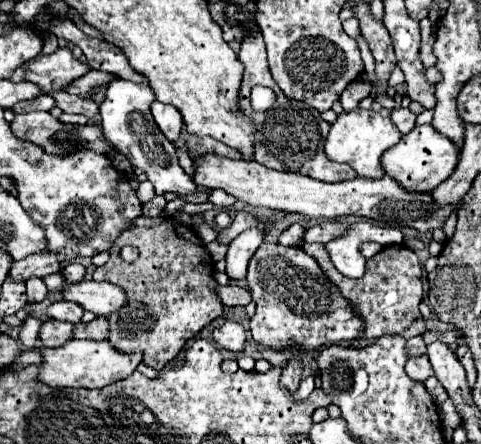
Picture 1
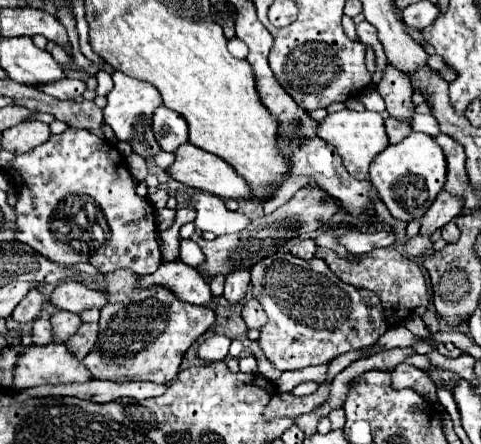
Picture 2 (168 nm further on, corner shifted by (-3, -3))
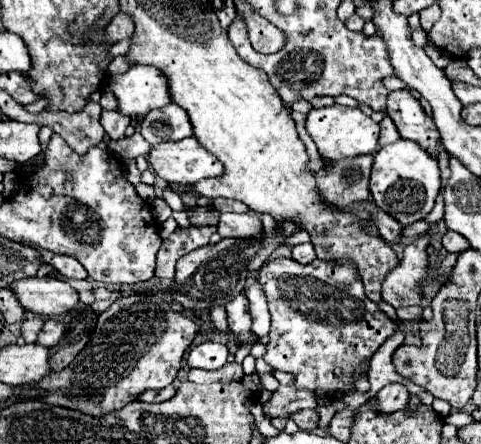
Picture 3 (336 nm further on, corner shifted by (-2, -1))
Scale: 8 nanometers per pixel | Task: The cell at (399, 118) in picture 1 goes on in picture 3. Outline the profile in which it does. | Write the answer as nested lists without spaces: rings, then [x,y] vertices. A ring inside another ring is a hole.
[[[386,115],[382,121],[380,121],[380,145],[388,145],[388,143],[394,143],[398,141],[400,135],[398,135],[398,129],[394,125],[394,121]]]

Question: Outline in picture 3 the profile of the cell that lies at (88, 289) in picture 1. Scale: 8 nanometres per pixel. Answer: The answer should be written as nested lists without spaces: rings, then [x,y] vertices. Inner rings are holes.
[[[30,277],[10,287],[26,311],[38,315],[62,315],[78,305],[78,291],[60,279]]]

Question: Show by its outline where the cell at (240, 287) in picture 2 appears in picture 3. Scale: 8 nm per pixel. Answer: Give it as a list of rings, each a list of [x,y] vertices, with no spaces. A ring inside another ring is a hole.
[[[240,293],[234,299],[230,299],[226,303],[226,311],[228,311],[228,327],[240,341],[240,349],[236,351],[236,363],[242,363],[242,359],[250,353],[250,347],[246,347],[246,345],[256,341],[256,337],[250,329],[250,313],[248,313],[246,295]]]

